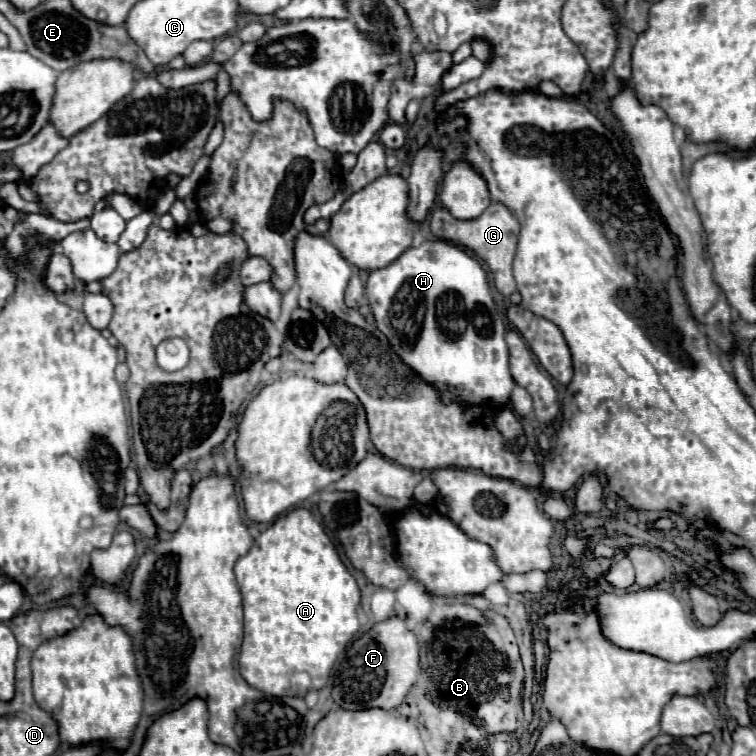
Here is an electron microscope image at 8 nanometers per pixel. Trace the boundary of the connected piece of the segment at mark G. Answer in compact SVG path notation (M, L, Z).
M491 203L491 207L487 207L487 211L483 211L483 215L479 215L477 219L469 219L469 221L455 219L445 207L437 207L437 209L431 211L431 231L439 239L447 239L447 241L463 245L467 249L473 249L487 263L487 267L493 273L495 287L505 297L509 297L515 291L515 279L513 279L511 265L513 265L515 249L517 249L519 221L517 221L515 213L507 205Z

